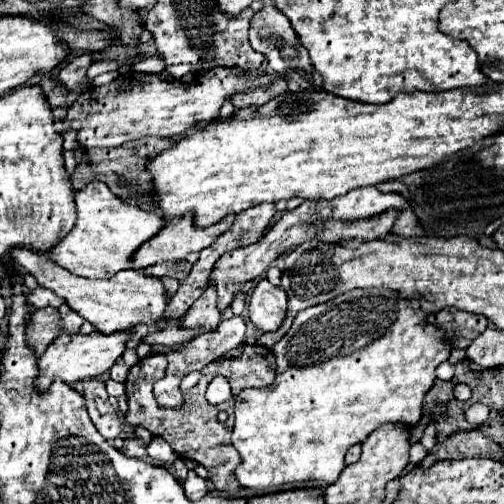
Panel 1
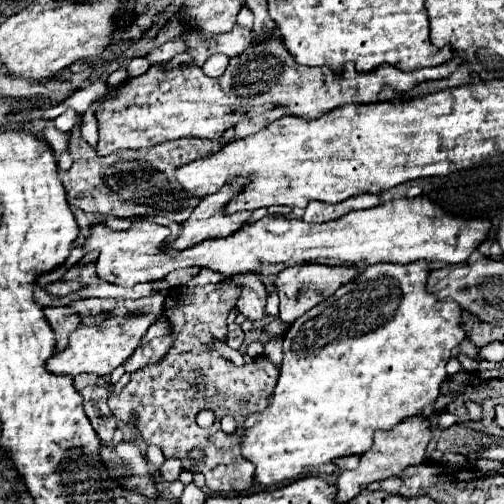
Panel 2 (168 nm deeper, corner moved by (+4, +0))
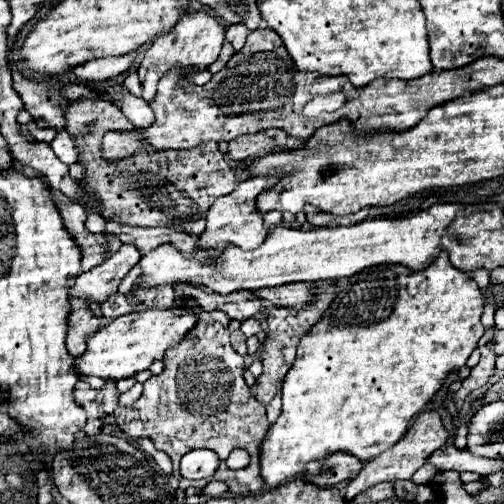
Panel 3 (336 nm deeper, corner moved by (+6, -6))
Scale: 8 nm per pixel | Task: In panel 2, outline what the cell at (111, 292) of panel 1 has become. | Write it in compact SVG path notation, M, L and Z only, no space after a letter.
M57 280L57 282L49 282L45 288L47 288L47 292L51 292L55 296L75 296L75 290L79 290L79 282Z

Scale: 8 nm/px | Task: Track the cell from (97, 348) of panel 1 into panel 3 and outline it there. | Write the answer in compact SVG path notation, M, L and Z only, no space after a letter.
M173 304L171 308L145 308L113 320L87 338L87 352L75 360L77 374L121 380L147 370L155 360L163 360L165 352L177 346L187 332L195 328L197 318L191 314L185 304Z

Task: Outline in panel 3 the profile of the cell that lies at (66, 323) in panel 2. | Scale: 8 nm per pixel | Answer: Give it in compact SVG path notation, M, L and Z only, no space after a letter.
M71 300L73 312L69 316L67 350L71 356L81 356L85 352L85 340L99 328L99 318L89 310L85 300Z

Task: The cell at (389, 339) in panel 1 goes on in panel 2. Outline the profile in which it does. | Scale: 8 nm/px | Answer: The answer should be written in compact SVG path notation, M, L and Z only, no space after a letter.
M411 262L411 264L375 264L367 266L351 284L345 288L339 288L331 298L323 300L319 306L313 306L307 310L307 314L299 316L289 330L283 336L283 362L281 362L281 374L271 398L271 404L261 410L261 412L251 412L245 416L245 426L243 426L243 438L241 438L241 454L255 464L255 482L263 486L275 486L281 482L293 482L305 476L331 476L339 472L335 468L335 458L349 456L349 454L363 454L371 448L373 432L375 430L389 430L397 422L419 414L427 404L435 402L439 396L439 386L447 378L445 364L449 362L451 350L465 338L465 332L459 324L461 316L461 306L455 304L453 300L437 300L433 294L425 290L427 284L427 274L429 274L429 264L427 262Z

